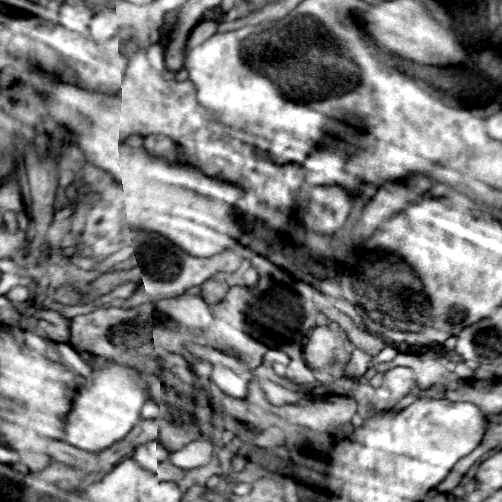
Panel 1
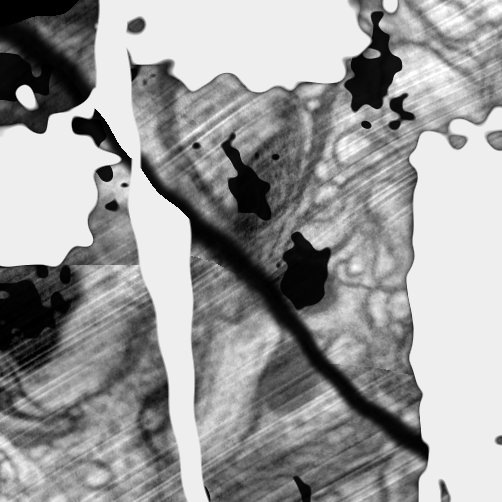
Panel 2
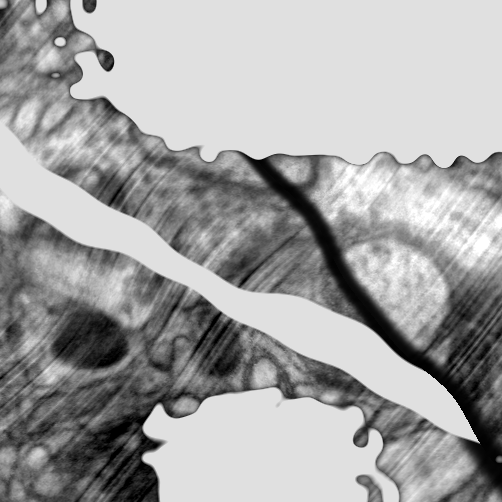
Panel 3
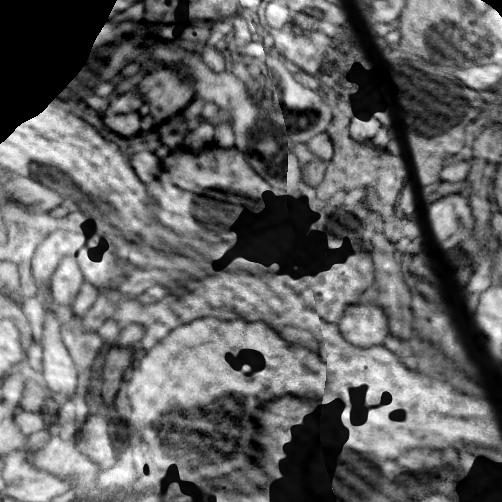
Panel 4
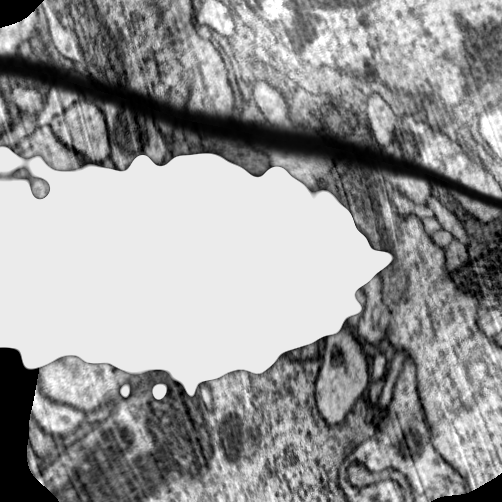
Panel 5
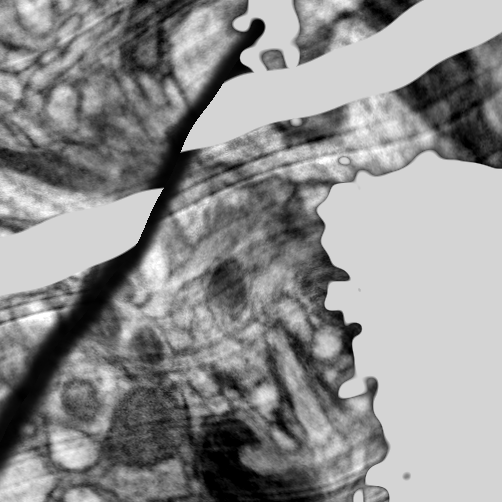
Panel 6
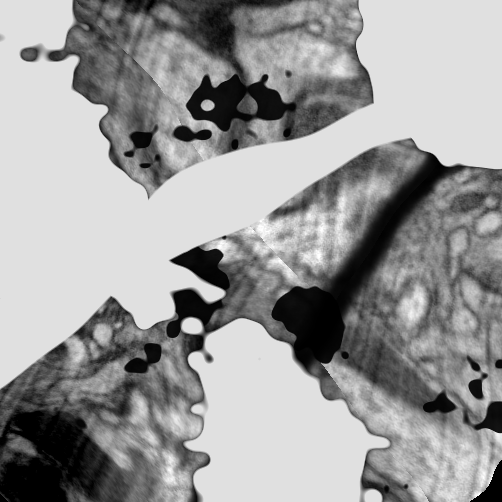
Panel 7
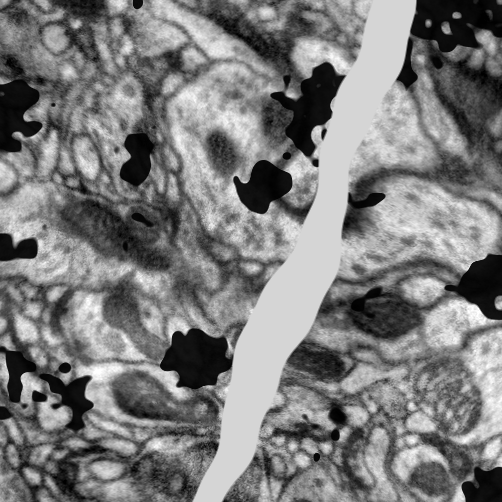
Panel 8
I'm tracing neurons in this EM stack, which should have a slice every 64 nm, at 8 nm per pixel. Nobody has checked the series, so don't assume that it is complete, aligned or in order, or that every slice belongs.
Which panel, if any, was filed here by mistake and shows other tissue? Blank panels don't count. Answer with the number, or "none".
5

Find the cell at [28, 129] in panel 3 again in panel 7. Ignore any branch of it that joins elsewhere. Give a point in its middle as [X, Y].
[412, 309]

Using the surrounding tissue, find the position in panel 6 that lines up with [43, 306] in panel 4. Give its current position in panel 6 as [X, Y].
[55, 67]

